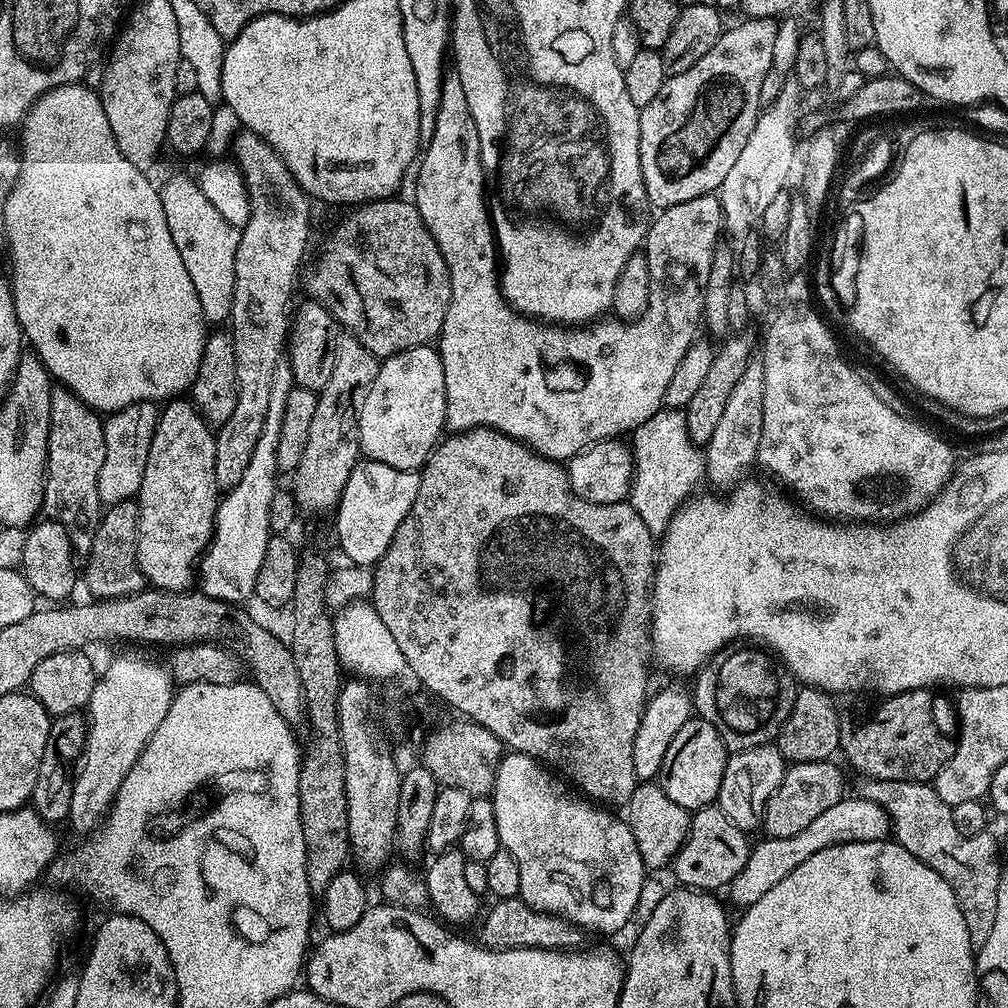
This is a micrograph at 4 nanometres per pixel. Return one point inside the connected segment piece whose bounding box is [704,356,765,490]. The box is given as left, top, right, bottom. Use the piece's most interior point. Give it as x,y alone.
733,446

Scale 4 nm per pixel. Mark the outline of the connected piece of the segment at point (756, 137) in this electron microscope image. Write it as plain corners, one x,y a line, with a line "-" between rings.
785,79
777,100
767,105
754,122
754,130
750,130
750,138
738,154
730,174
726,174
726,182
718,189
722,224
733,232
736,238
751,233
762,218
766,206
775,195
785,191
788,175
792,172
792,159
797,159
798,125
802,115
800,108
802,89
795,79

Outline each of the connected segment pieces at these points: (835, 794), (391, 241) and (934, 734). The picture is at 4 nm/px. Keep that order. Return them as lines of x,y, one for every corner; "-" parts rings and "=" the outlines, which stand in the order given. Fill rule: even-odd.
819,760
818,762
802,762
801,764
788,764
784,770
784,777
778,786
778,790
774,790
774,794
770,794
770,802
766,802
766,810
764,811
763,831
768,836
774,838
790,838
790,834
798,834
798,830
803,830
809,822
814,822
814,818
818,818
825,810
830,810
830,806
834,806
842,799
845,799
844,792
844,772
832,760
=
385,198
373,200
367,204
359,205
336,229
332,232
332,237
328,240
328,245
324,248
324,253
316,260
316,265
312,268
312,277
308,280
308,288
312,291
311,299
322,305
328,313
336,320
337,325
347,335
358,338
366,350
373,352
375,356
387,358
405,352
411,348
417,348
420,344
428,344
439,337
442,330
442,322
446,318
446,310
450,306
450,274
446,262
442,258
442,250
438,250
438,242
430,234
422,214
416,209
415,203
411,199
396,200
397,198
=
927,688
900,692
881,699
865,720
850,727
840,727
839,751
861,772
861,777
874,780
935,781
938,770
952,757
954,744
940,733
932,713
932,695

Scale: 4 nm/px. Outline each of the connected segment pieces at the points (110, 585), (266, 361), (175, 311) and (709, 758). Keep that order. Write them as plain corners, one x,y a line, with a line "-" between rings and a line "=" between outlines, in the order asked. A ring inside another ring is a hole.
135,499
123,500
117,504
107,505
99,517
92,532
92,548
86,554
88,565
82,568
82,584
88,587
88,596
97,600
117,599
120,596
134,595
146,588
142,570
138,566
136,551
138,550
138,514
140,505
=
247,130
237,132
230,145
230,156
246,182
246,194
250,198
250,218
246,222
246,226
240,229
238,250
234,254
234,306
232,307
232,319
230,321
230,335
234,342
234,358
236,359
236,369
238,370
238,382
236,383
238,406
234,406
234,414
230,414
230,418
226,418
226,422
219,425
218,431
216,432
214,474
216,475
217,485
224,490
234,487
238,482
238,478
242,478
242,473
246,470
246,462
250,462
250,457
254,454
254,445
258,442
259,435
262,434
262,422
266,422
266,409
270,402
270,385
274,378
274,366
278,366
278,362
285,355
286,345
290,335
290,312
288,316
288,307
292,304
292,291
296,288
296,275
300,272
300,263
303,262
304,251
308,248
308,223
312,220
311,206
313,207
310,203
308,193
302,190
302,186
298,186
298,182
294,178
294,174
290,174
286,162
282,162
280,155
266,141
258,138
258,134
=
81,82
58,86
42,94
42,98
38,98
25,114
19,132
21,172
6,198
2,227
8,239
8,252
12,255
10,287
14,310
18,314
20,330
27,347
28,344
32,347
29,349
44,363
44,369
59,387
70,389
87,408
93,408
99,414
111,414
131,404
167,402
183,397
191,389
198,374
198,362
202,362
206,335
202,302
198,302
198,293
194,290
194,282
190,282
190,273
182,262
182,254
178,254
178,246
174,246
174,238
170,238
170,230
166,226
166,210
162,210
162,198
157,185
152,185
144,177
145,169
141,165
131,164
126,154
118,150
110,122
106,122
106,110
102,110
99,91
87,88
=
701,718
690,719
678,734
674,734
674,742
670,742
666,749
658,777
659,786
666,790
669,798
678,802
678,806
689,810
707,808
719,797
729,755
718,730
714,730
710,722

